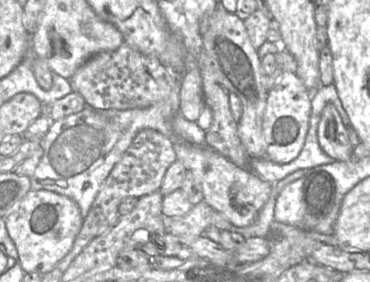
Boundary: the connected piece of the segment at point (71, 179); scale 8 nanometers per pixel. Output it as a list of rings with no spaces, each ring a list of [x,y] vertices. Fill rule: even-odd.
[[[180,87],[169,98],[147,108],[129,110],[97,110],[86,106],[82,111],[53,121],[41,139],[43,155],[30,176],[32,190],[48,190],[74,200],[85,218],[104,181],[120,161],[134,137],[144,129],[156,130],[173,144],[184,142],[173,129],[173,118],[179,113]]]

